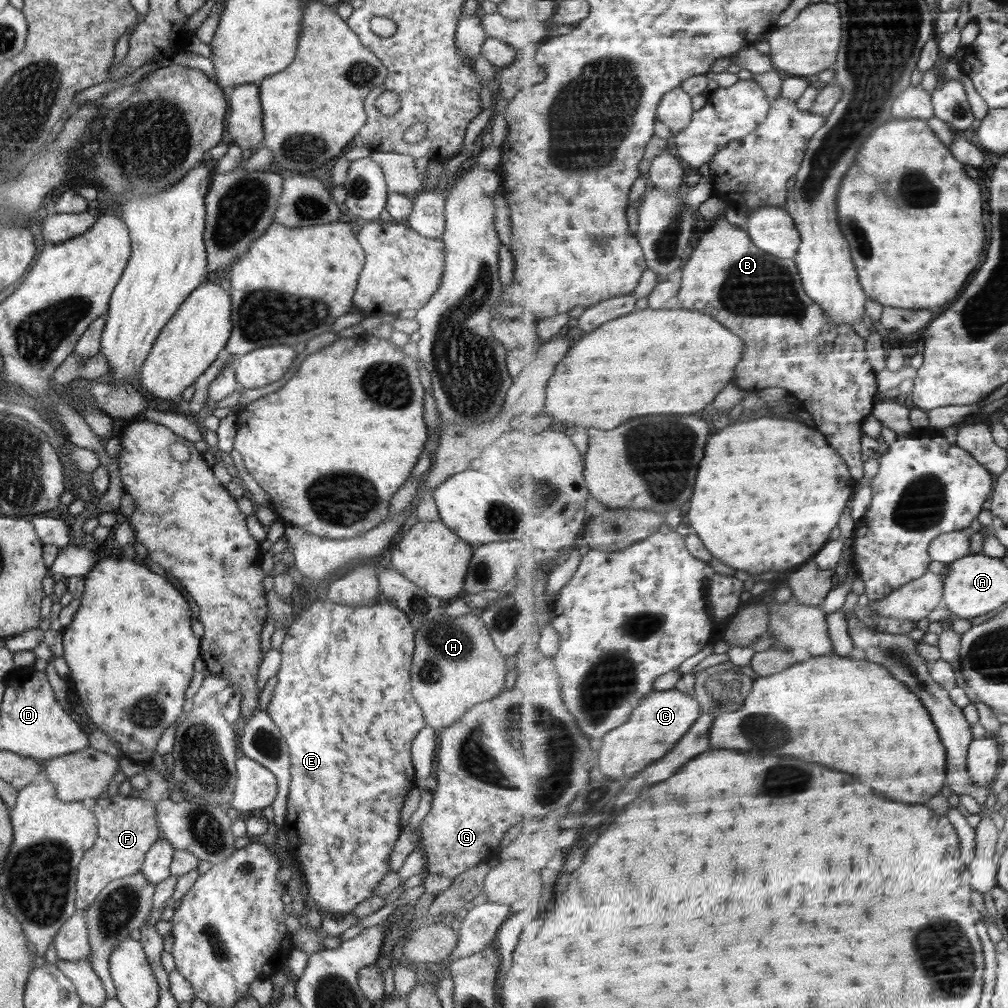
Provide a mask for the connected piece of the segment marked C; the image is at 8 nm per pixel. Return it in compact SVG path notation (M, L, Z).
M677 687L666 692L655 691L640 703L628 724L616 728L616 732L610 732L604 738L604 748L600 746L602 772L610 778L634 778L672 751L703 714L703 706L694 695Z

